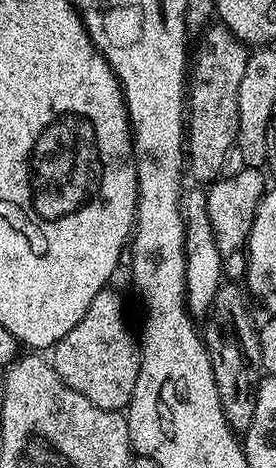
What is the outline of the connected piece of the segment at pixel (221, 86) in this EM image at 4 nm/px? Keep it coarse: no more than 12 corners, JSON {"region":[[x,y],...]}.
{"region":[[222,24],[193,56],[185,158],[210,184],[237,136],[248,47]]}

